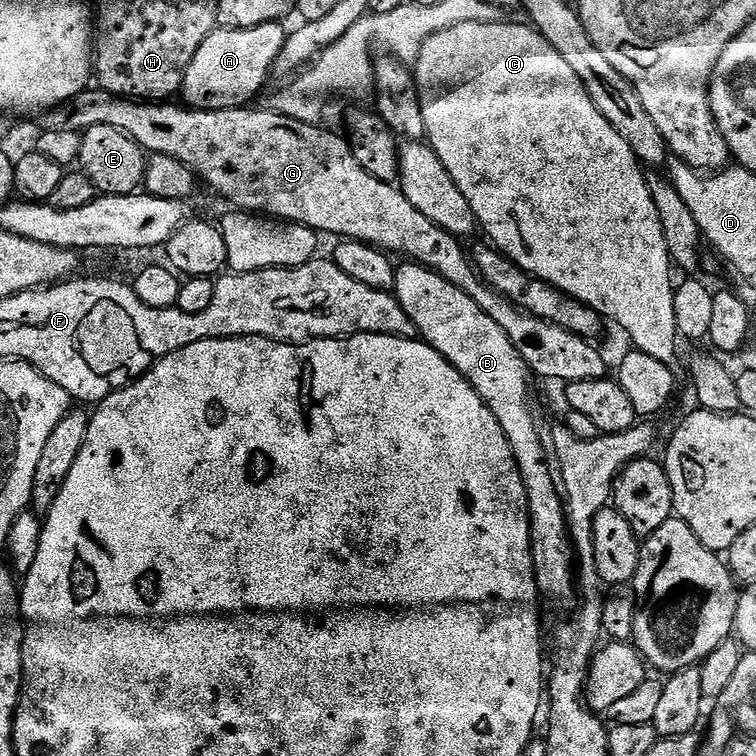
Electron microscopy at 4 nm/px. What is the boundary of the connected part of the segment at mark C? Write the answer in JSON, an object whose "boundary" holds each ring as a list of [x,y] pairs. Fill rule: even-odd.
{"boundary":[[[464,22],[458,26],[450,26],[438,34],[434,34],[422,46],[420,57],[414,61],[414,75],[416,77],[416,88],[420,91],[422,118],[426,118],[426,142],[432,147],[434,154],[438,154],[438,158],[442,158],[442,166],[446,166],[446,174],[450,174],[450,178],[454,178],[454,186],[458,186],[458,190],[462,190],[462,195],[465,196],[466,202],[470,202],[470,210],[474,210],[477,225],[482,229],[482,232],[484,228],[485,234],[492,239],[489,240],[491,247],[502,253],[507,260],[517,264],[529,277],[541,280],[543,284],[548,284],[552,288],[556,288],[559,292],[563,292],[565,296],[569,296],[570,299],[582,302],[588,308],[593,308],[605,321],[613,320],[636,343],[633,344],[635,351],[650,354],[650,358],[658,358],[658,362],[662,362],[663,364],[675,365],[677,363],[676,340],[678,341],[678,333],[676,323],[674,322],[674,294],[676,293],[674,283],[672,284],[674,265],[670,257],[668,257],[666,238],[662,238],[662,222],[658,218],[658,210],[654,206],[654,198],[648,189],[648,176],[645,169],[642,167],[639,158],[634,154],[634,150],[630,150],[630,146],[626,146],[626,141],[618,135],[618,130],[614,130],[614,126],[610,126],[610,122],[606,122],[606,118],[602,118],[602,114],[598,114],[598,106],[594,106],[590,94],[586,94],[586,86],[582,86],[582,82],[578,82],[578,74],[574,74],[572,67],[562,59],[562,54],[558,54],[558,50],[554,50],[554,46],[550,46],[550,42],[546,42],[546,38],[542,38],[542,34],[538,34],[535,28],[529,26],[527,23],[504,23]]]}

